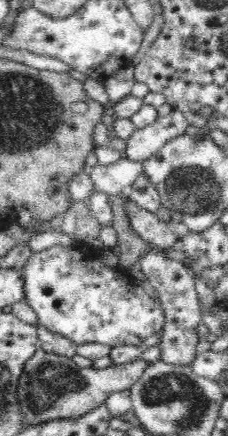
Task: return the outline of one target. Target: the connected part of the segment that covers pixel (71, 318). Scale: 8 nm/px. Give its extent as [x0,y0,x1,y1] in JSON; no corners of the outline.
[22,244,165,345]

